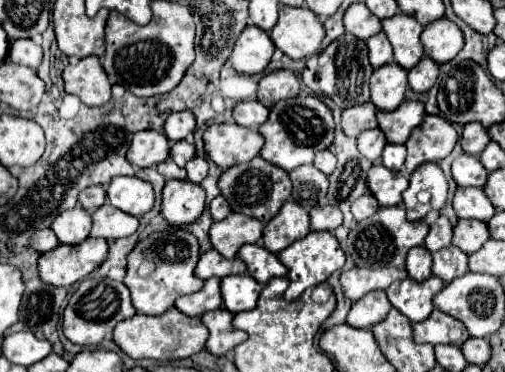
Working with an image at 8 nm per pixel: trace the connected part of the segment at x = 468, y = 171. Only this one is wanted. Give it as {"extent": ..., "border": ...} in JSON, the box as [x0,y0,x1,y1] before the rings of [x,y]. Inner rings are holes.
{"extent":[451,154,489,188],"border":[[[461,154],[459,158],[455,158],[451,172],[453,172],[453,180],[457,182],[457,186],[479,186],[481,188],[485,186],[487,176],[489,176],[481,160],[469,154]]]}

